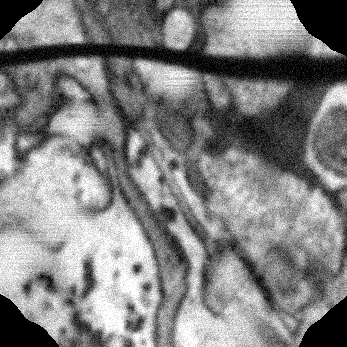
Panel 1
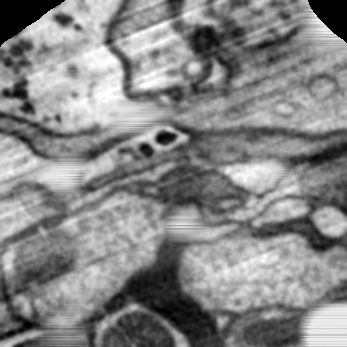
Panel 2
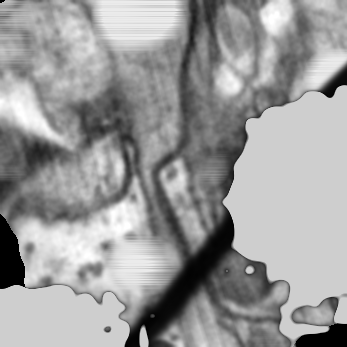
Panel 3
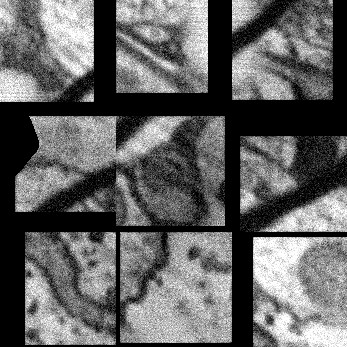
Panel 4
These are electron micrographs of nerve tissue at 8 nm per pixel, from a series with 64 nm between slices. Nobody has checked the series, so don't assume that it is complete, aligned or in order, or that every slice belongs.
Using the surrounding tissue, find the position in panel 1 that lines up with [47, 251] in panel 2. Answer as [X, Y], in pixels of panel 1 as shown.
[274, 264]

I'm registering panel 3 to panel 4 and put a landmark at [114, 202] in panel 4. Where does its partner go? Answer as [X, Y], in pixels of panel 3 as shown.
[92, 144]

